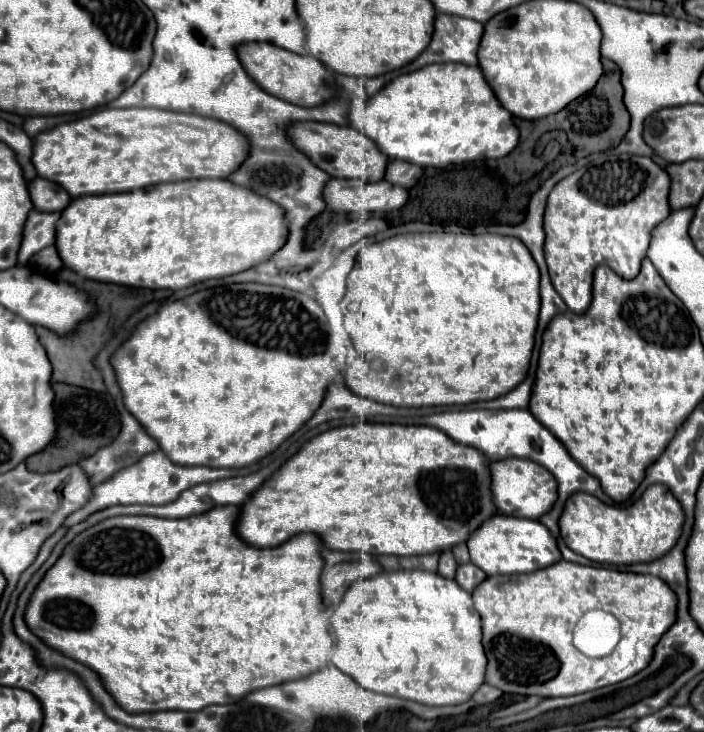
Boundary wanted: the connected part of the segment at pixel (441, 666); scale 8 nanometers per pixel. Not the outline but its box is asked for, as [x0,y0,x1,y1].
[330,569,486,705]

